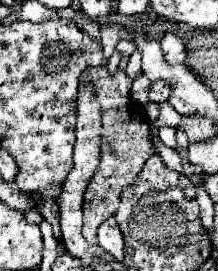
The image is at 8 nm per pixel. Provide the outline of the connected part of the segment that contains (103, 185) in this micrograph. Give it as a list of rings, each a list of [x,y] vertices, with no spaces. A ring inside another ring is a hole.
[[[122,56],[118,74],[114,74],[118,78],[110,76],[104,66],[88,68],[80,76],[80,82],[86,82],[88,78],[94,82],[95,92],[103,110],[100,170],[96,170],[96,174],[92,176],[90,184],[86,188],[86,194],[84,194],[84,230],[82,230],[82,234],[84,234],[88,244],[96,244],[98,224],[102,224],[102,220],[110,218],[118,210],[122,190],[136,180],[144,162],[154,154],[154,146],[152,146],[152,140],[150,140],[150,122],[144,116],[144,108],[130,100],[132,80],[126,76],[126,64],[128,64],[128,58]],[[103,90],[118,90],[118,92],[108,92],[106,94]],[[116,104],[118,104],[118,110]],[[126,128],[130,128],[130,130],[126,130]]]

